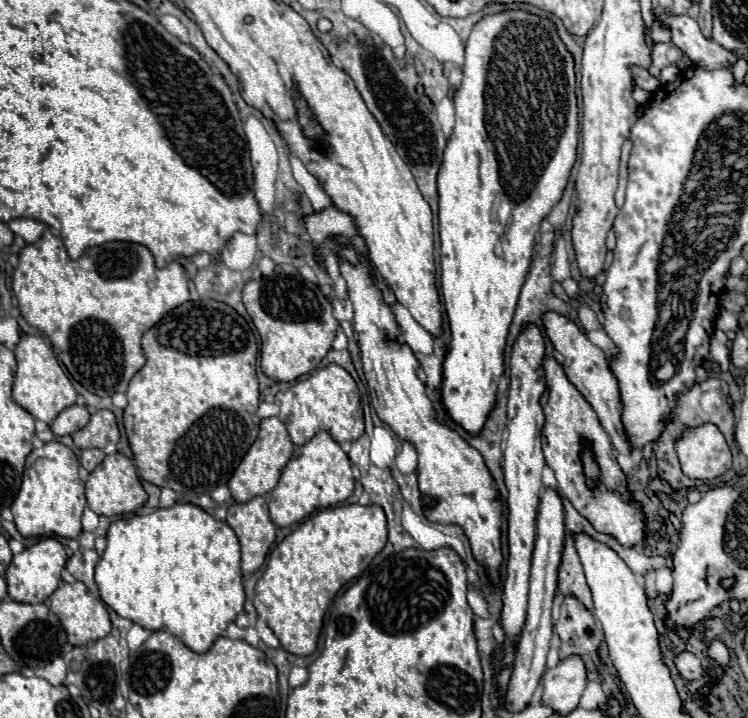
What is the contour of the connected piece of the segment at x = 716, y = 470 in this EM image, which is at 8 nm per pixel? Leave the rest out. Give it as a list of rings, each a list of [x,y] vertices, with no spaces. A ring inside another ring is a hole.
[[[715,424],[687,430],[675,444],[683,474],[691,480],[713,480],[731,468],[729,446]]]

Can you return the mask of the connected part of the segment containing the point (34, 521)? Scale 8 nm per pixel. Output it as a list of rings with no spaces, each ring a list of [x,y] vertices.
[[[47,442],[43,448],[33,450],[25,462],[25,474],[21,490],[11,504],[11,512],[15,516],[15,526],[25,538],[39,538],[39,536],[63,536],[63,538],[77,538],[81,534],[81,516],[85,510],[85,484],[79,478],[79,462],[71,448],[61,442]]]

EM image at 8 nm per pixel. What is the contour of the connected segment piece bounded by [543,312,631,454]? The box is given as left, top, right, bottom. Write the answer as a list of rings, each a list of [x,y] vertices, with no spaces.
[[[545,312],[543,314],[543,326],[545,326],[545,334],[553,342],[555,350],[565,358],[563,370],[567,374],[567,380],[583,394],[583,398],[597,412],[599,422],[607,430],[613,446],[619,452],[629,454],[631,446],[629,446],[629,442],[625,438],[625,430],[623,430],[623,424],[621,424],[621,398],[619,398],[617,378],[613,376],[613,372],[611,372],[611,368],[607,364],[605,352],[601,348],[597,348],[593,342],[589,342],[585,332],[581,332],[579,326],[569,316],[563,316],[563,314],[557,314],[557,312]]]

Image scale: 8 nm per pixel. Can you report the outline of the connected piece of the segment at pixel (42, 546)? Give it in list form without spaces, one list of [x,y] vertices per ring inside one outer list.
[[[43,538],[31,548],[25,548],[21,554],[15,554],[5,574],[5,580],[9,586],[9,598],[15,602],[27,602],[27,604],[45,602],[57,590],[61,582],[61,570],[67,564],[67,560],[69,556],[63,544],[55,538]]]

